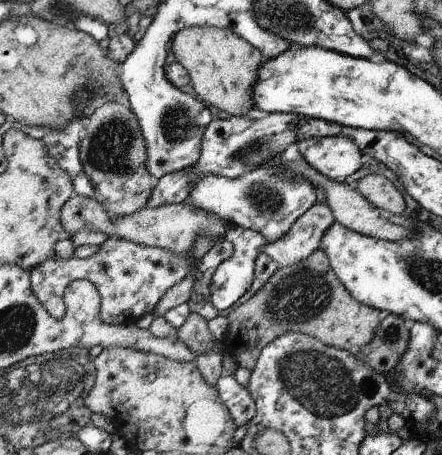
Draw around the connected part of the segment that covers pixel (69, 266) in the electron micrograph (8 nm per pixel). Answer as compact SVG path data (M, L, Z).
M108 238L99 246L99 250L92 256L86 258L63 258L53 256L45 260L31 269L30 291L39 299L43 308L53 317L59 320L63 318L66 312L66 304L64 302L65 288L69 284L73 284L75 280L89 280L97 292L100 294L100 318L105 324L129 326L141 316L147 314L156 308L157 303L165 296L167 290L171 290L175 284L179 284L183 278L187 278L190 273L191 262L185 256L173 254L167 248L159 248L159 246L147 246L127 242L127 240Z

